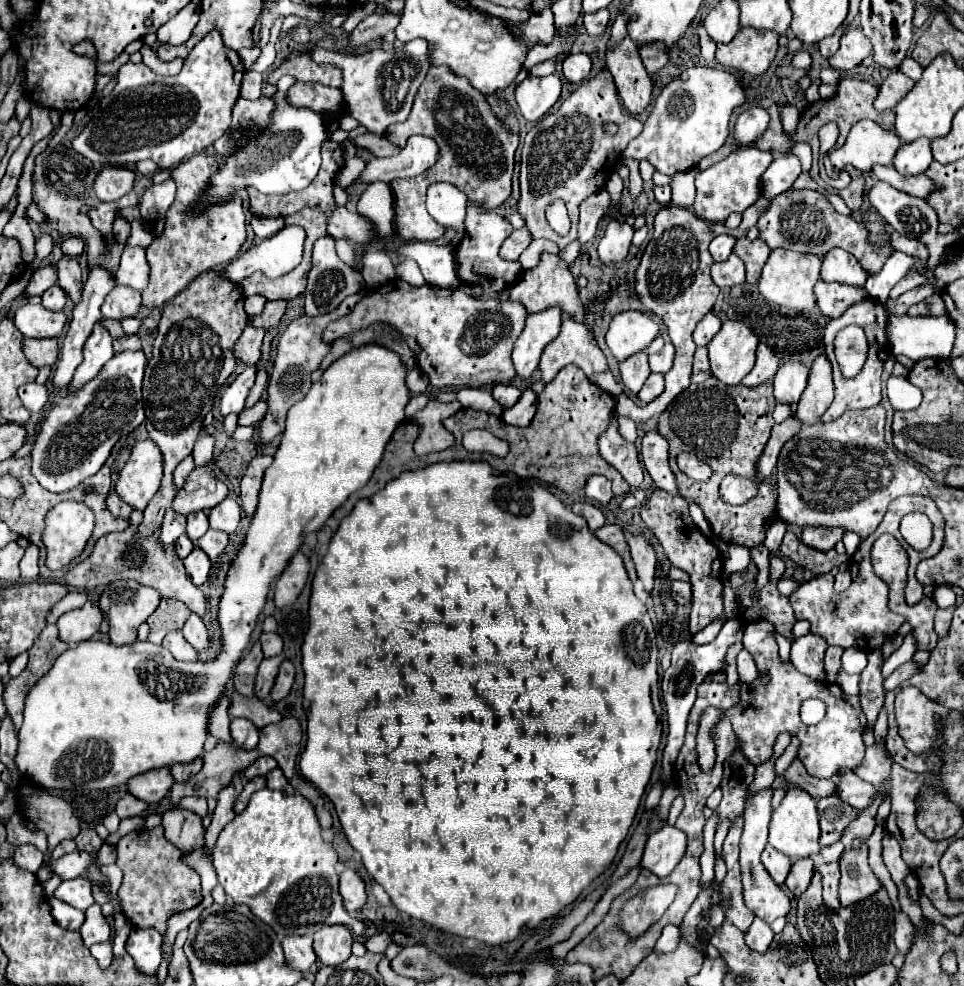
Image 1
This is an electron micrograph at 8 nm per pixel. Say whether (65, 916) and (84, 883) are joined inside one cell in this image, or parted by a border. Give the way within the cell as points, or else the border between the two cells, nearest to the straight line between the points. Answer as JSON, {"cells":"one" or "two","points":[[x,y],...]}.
{"cells":"two","points":[[54,897],[56,897],[58,900],[62,900],[62,902],[65,902],[67,905],[70,905],[71,907],[85,911]]}

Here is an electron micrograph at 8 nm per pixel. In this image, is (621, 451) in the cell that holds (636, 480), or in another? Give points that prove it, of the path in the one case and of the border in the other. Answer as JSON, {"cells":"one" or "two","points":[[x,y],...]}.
{"cells":"one","points":[[619,465]]}

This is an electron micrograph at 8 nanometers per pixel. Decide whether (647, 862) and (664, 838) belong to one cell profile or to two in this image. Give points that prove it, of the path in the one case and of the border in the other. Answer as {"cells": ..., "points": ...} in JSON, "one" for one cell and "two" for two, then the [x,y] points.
{"cells":"one","points":[[654,844]]}

